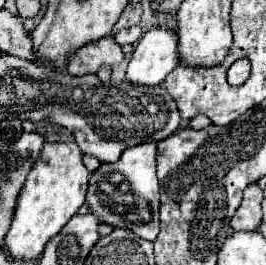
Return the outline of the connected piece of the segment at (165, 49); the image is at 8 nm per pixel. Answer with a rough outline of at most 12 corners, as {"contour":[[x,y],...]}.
{"contour":[[152,28],[126,68],[132,84],[158,86],[178,66],[176,34]]}

